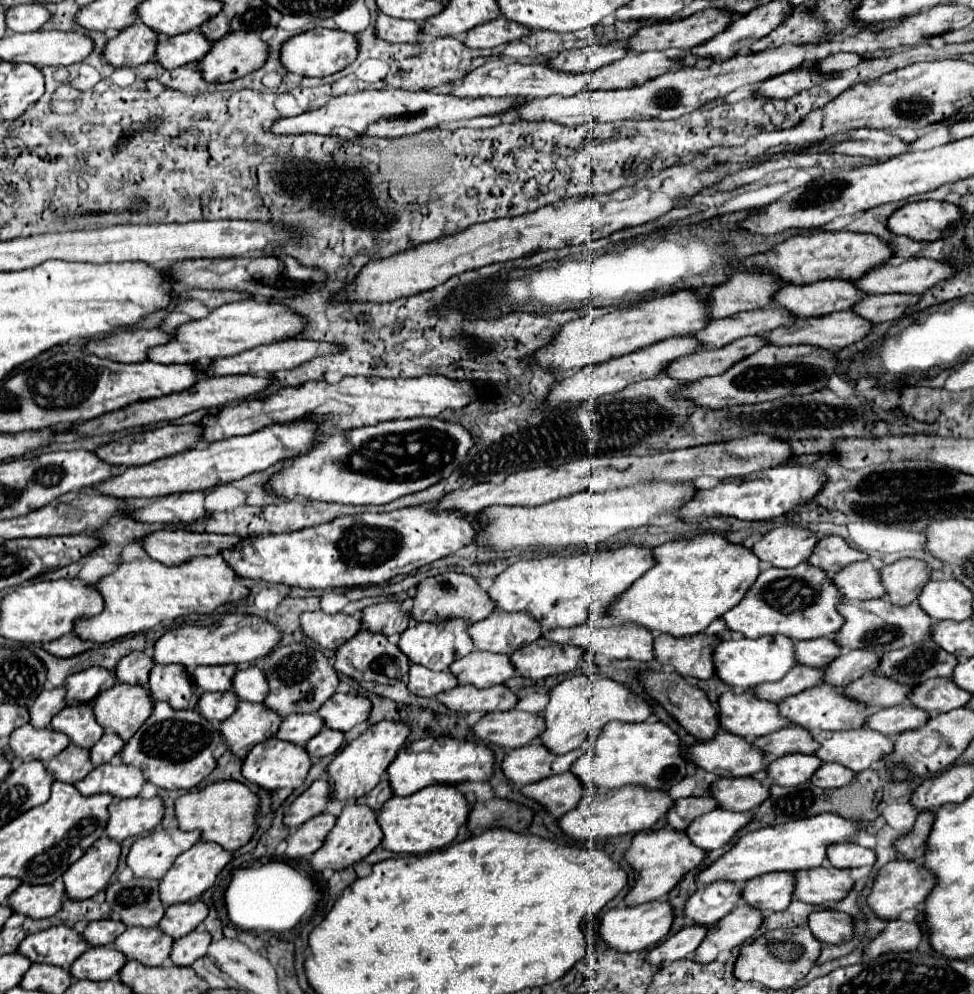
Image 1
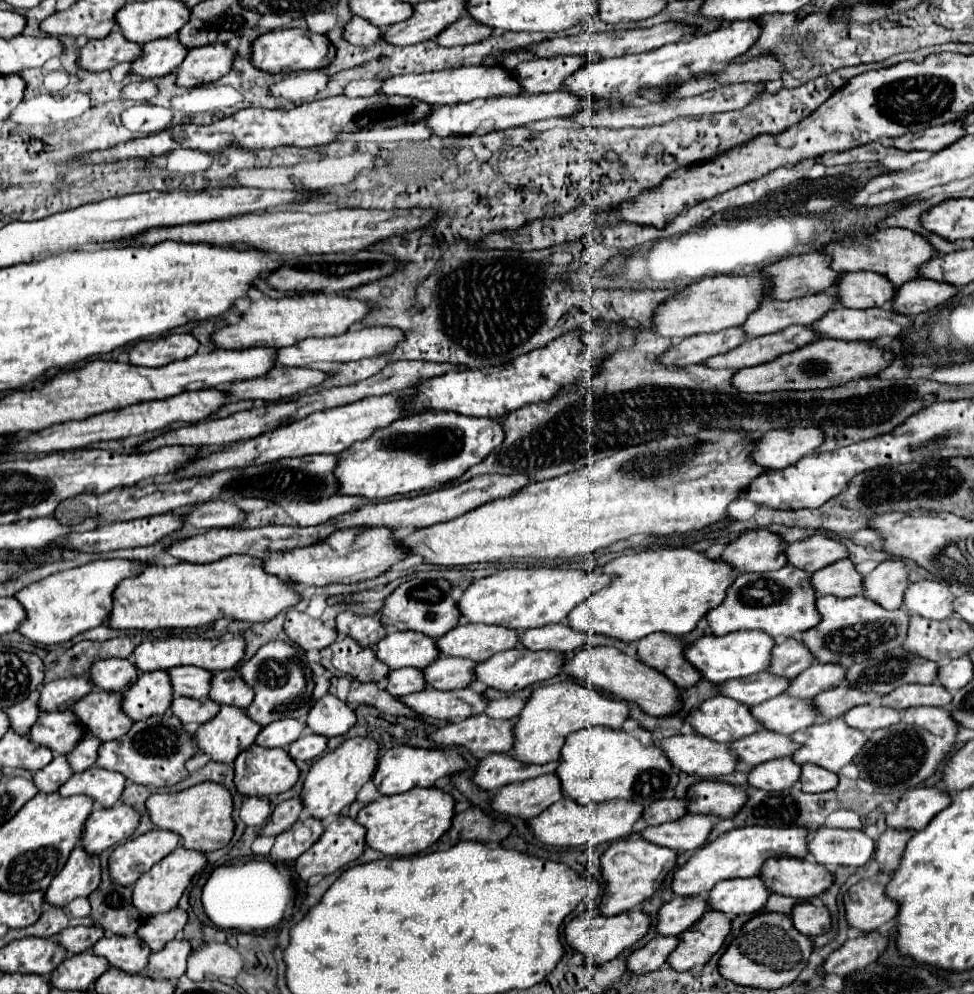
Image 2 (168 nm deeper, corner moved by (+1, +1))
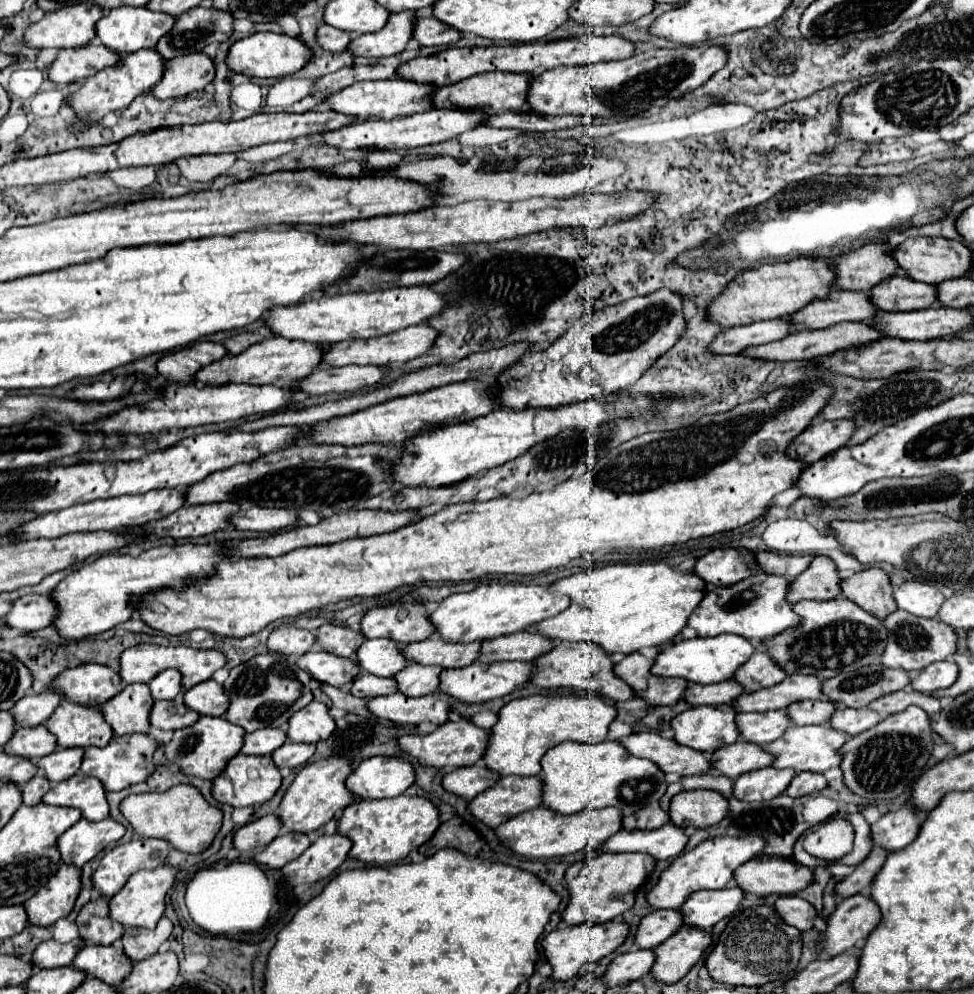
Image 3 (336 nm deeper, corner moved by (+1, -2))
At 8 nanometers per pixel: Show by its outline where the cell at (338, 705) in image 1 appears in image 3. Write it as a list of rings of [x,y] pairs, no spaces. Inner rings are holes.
[[[314,700],[308,706],[304,706],[304,710],[298,710],[296,714],[292,714],[292,718],[288,718],[286,738],[290,742],[316,744],[328,738],[334,728],[336,726],[328,714],[326,704]]]

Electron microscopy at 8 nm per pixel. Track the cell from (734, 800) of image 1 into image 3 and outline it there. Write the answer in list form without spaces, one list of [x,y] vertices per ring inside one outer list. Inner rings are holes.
[[[690,790],[672,798],[668,814],[680,828],[710,828],[728,814],[728,802],[712,790]]]

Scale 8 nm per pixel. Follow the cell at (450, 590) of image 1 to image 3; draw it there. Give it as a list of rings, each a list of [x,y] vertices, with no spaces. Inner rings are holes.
[[[390,604],[368,610],[360,620],[364,638],[390,638],[398,644],[426,640],[434,626],[422,604]]]

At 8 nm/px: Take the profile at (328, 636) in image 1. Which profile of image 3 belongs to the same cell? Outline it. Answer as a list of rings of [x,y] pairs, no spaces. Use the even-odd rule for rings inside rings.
[[[290,624],[272,630],[272,634],[266,640],[270,652],[274,652],[274,654],[286,654],[286,656],[292,656],[292,654],[294,656],[302,656],[302,654],[308,652],[308,648],[314,642],[316,642],[316,638],[314,638],[312,632],[294,628]]]

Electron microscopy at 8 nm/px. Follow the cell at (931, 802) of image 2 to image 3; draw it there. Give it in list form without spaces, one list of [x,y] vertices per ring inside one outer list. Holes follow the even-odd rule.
[[[906,804],[904,808],[888,812],[878,822],[874,822],[870,826],[870,838],[874,846],[884,848],[886,852],[896,852],[916,838],[920,824],[920,814],[910,804]]]

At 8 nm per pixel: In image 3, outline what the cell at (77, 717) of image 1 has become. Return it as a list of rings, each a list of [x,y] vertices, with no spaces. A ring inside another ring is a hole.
[[[44,726],[36,728],[16,728],[14,736],[2,748],[10,756],[20,756],[26,760],[38,760],[56,750],[56,738],[48,734]]]

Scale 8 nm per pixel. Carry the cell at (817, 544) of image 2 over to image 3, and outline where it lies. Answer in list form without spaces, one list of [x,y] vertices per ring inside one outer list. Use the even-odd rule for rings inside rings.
[[[758,552],[756,564],[766,574],[778,574],[786,578],[796,578],[800,572],[808,568],[814,556],[790,556],[790,554],[778,554],[778,552]]]

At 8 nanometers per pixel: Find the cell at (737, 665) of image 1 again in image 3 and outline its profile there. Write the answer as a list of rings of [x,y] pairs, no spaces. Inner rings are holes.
[[[720,634],[714,638],[692,638],[680,640],[676,644],[666,646],[652,666],[652,674],[666,678],[684,678],[696,684],[714,684],[722,680],[730,680],[734,672],[754,654],[754,646],[736,634]]]

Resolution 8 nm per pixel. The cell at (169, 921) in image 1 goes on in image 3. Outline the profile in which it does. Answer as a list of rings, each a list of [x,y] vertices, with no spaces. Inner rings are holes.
[[[162,916],[158,926],[154,930],[146,930],[146,928],[126,928],[124,930],[124,954],[132,960],[132,962],[140,962],[152,954],[156,954],[156,950],[160,948],[160,944],[164,944],[168,940],[172,932],[172,922]]]

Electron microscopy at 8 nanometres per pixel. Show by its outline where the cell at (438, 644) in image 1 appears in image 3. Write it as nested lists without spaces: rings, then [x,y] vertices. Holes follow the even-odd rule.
[[[376,638],[364,642],[356,650],[356,664],[374,676],[394,676],[408,666],[408,660],[400,654],[396,642],[388,638]]]

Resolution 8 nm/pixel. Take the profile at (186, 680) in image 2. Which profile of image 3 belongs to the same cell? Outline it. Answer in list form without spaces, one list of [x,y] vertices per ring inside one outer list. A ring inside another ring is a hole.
[[[164,670],[152,678],[148,684],[154,700],[174,700],[178,694],[182,694],[182,676],[178,670]]]

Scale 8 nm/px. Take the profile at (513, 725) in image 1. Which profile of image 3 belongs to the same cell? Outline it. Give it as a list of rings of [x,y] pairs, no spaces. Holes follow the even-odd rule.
[[[460,718],[460,720],[454,720],[454,722],[452,720],[444,722],[432,734],[400,736],[396,740],[396,744],[400,746],[402,752],[414,756],[422,766],[437,768],[445,775],[456,768],[478,764],[482,760],[486,744],[488,744],[488,734],[490,734],[488,730],[482,730],[482,728],[474,726],[470,720]]]

